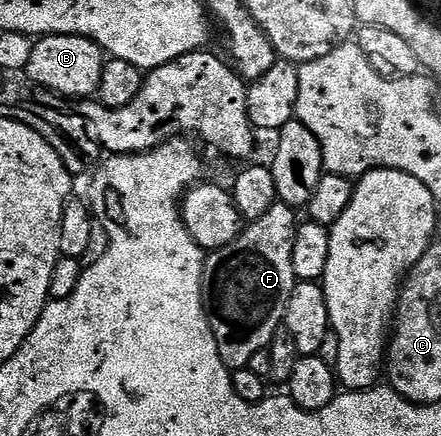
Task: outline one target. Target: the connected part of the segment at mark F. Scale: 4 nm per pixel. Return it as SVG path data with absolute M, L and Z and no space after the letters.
M278 200L267 216L248 223L231 244L205 259L201 277L205 315L219 344L219 356L230 371L246 369L251 356L268 350L275 332L285 324L287 300L299 281L293 263L297 214L294 207Z

